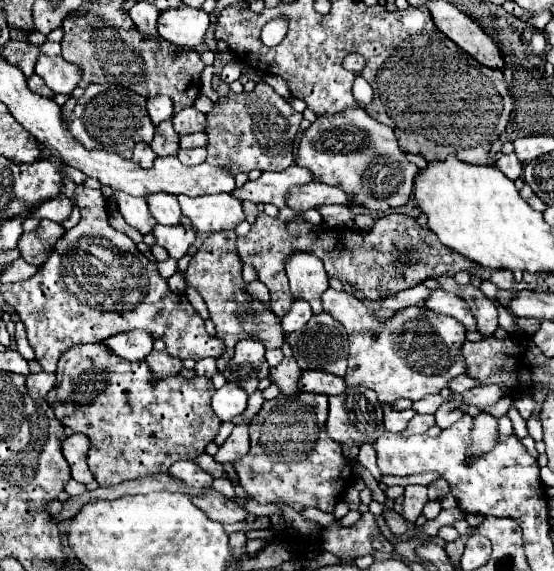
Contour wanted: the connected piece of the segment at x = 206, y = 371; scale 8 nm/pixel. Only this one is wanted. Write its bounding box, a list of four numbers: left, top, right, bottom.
[195,357,217,379]

